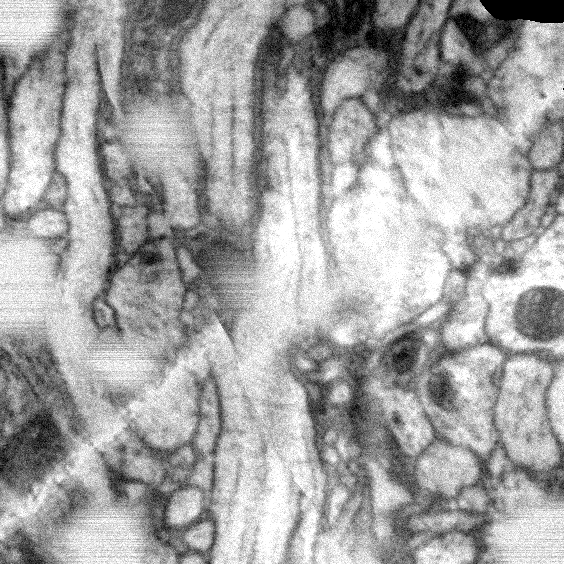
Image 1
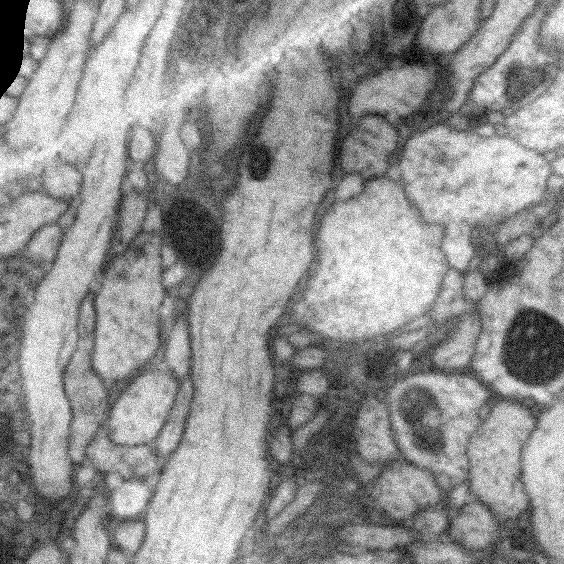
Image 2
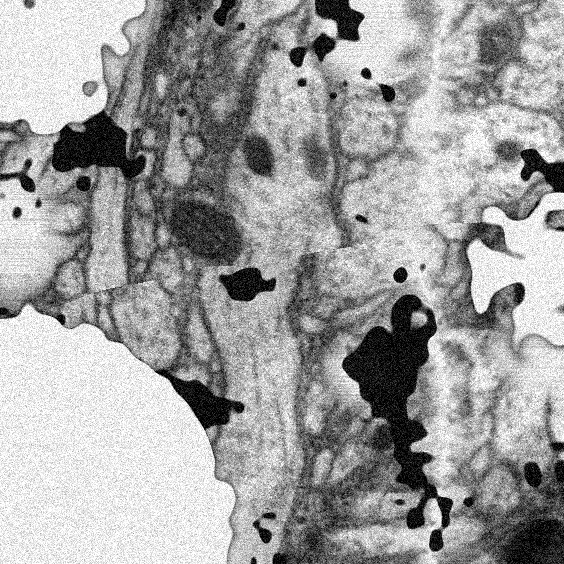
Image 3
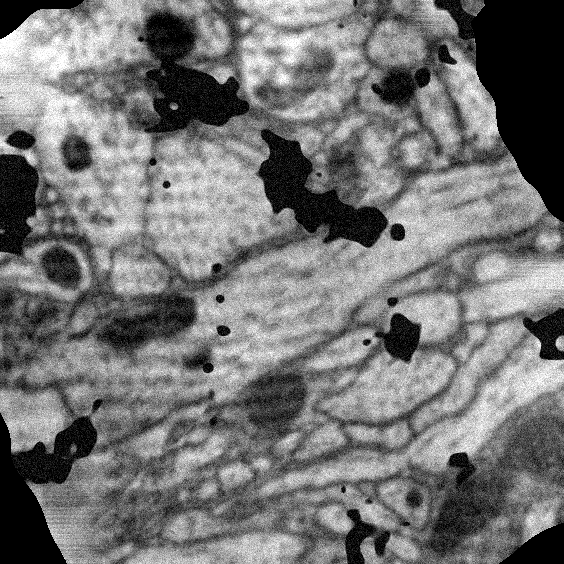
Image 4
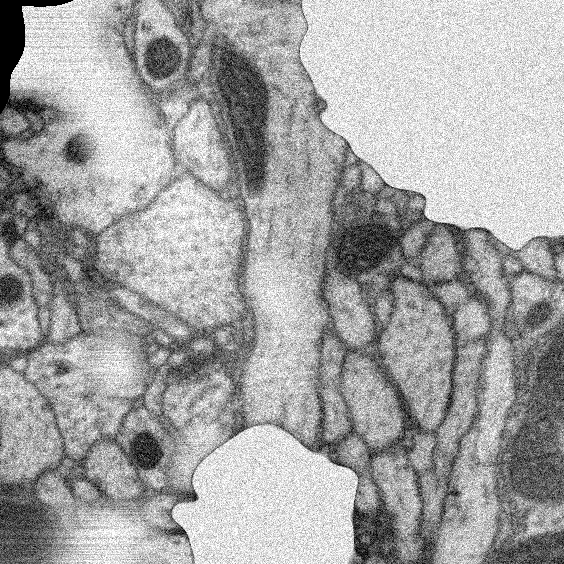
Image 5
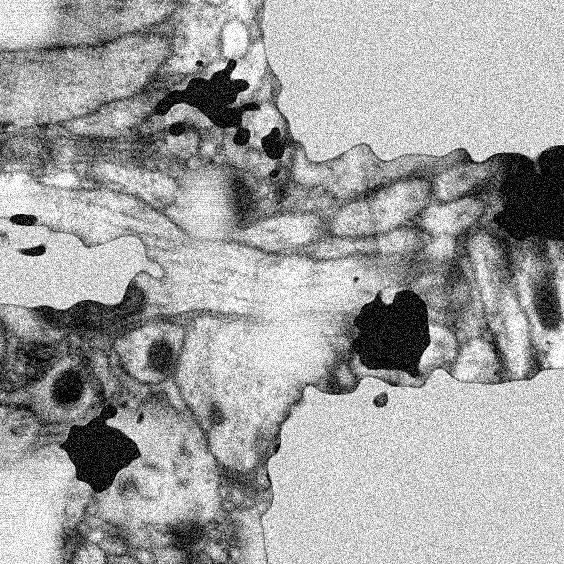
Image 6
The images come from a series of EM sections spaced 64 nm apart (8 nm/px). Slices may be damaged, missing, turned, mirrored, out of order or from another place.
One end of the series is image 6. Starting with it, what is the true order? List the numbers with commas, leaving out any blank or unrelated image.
6, 5, 4, 3, 2, 1

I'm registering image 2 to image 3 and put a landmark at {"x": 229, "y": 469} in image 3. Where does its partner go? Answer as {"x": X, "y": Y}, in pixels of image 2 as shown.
{"x": 188, "y": 480}

